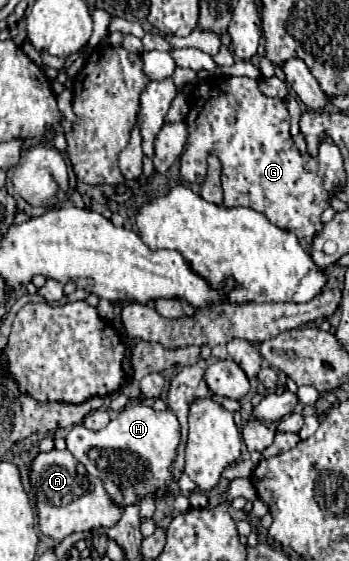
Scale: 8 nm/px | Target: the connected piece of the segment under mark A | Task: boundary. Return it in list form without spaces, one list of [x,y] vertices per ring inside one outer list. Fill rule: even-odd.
[[[51,450],[39,454],[31,468],[31,486],[37,496],[39,528],[45,536],[63,540],[73,532],[97,530],[99,526],[111,528],[123,516],[123,506],[117,504],[105,490],[99,478],[89,476],[89,472],[73,458],[69,450]]]

